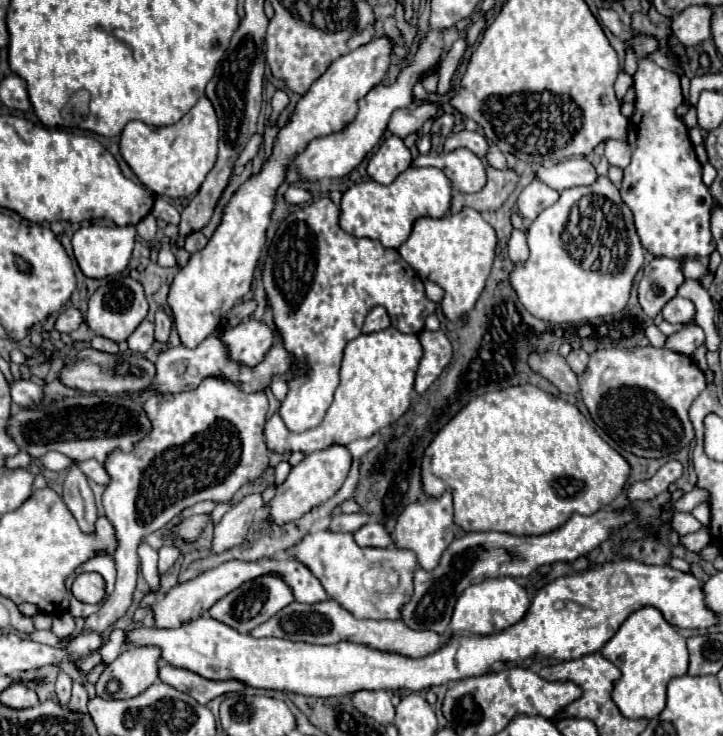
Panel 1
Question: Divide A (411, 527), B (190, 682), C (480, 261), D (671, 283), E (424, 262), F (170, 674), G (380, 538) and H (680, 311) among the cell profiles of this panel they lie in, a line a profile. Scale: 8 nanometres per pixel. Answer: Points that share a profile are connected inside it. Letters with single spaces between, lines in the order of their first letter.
A
B F
C E
D
G
H

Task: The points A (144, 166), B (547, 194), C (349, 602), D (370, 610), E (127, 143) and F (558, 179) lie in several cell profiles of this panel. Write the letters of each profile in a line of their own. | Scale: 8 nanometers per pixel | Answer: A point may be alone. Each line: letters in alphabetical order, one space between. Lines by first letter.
A E
B
C D
F

